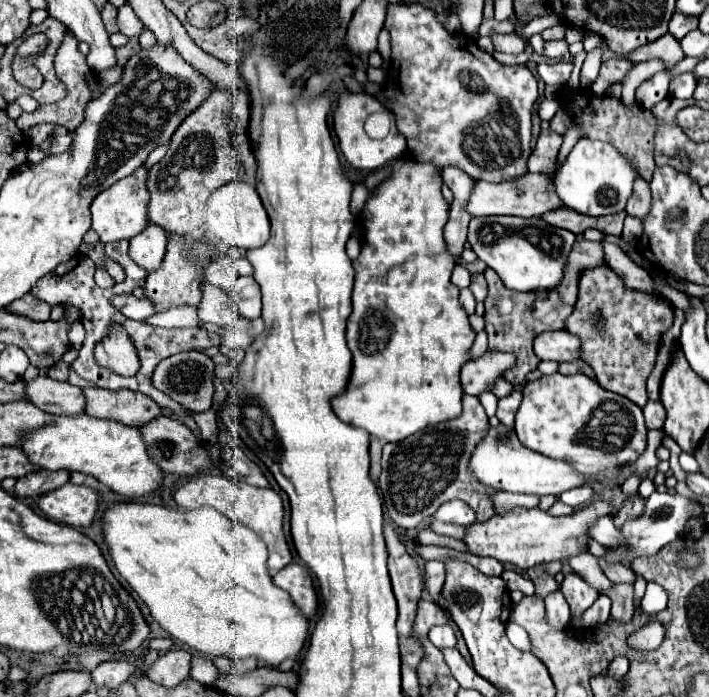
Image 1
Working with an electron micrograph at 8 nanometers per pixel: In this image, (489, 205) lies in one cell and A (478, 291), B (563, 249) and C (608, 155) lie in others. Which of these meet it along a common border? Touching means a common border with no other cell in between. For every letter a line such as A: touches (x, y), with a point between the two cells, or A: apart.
A: apart
B: touches (506, 215)
C: touches (555, 192)

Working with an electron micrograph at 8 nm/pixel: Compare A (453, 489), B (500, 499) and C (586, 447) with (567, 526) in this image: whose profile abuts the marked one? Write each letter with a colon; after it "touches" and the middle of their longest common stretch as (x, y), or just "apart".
A: touches (486, 520)
B: touches (508, 512)
C: apart

